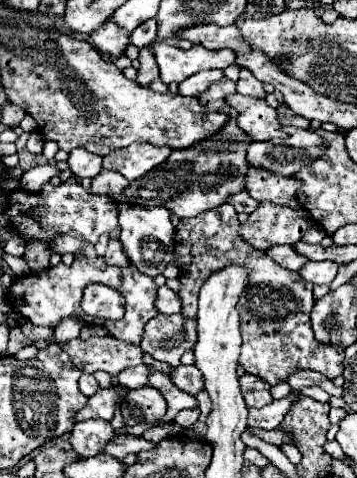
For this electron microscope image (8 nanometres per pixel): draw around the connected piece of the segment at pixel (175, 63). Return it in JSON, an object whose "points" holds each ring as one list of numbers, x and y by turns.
{"points":[[153,42,150,47,161,71,161,81,181,83,203,69,225,69,235,63,235,53,229,49,209,51,205,47,191,47,189,51,171,47,167,43]]}

